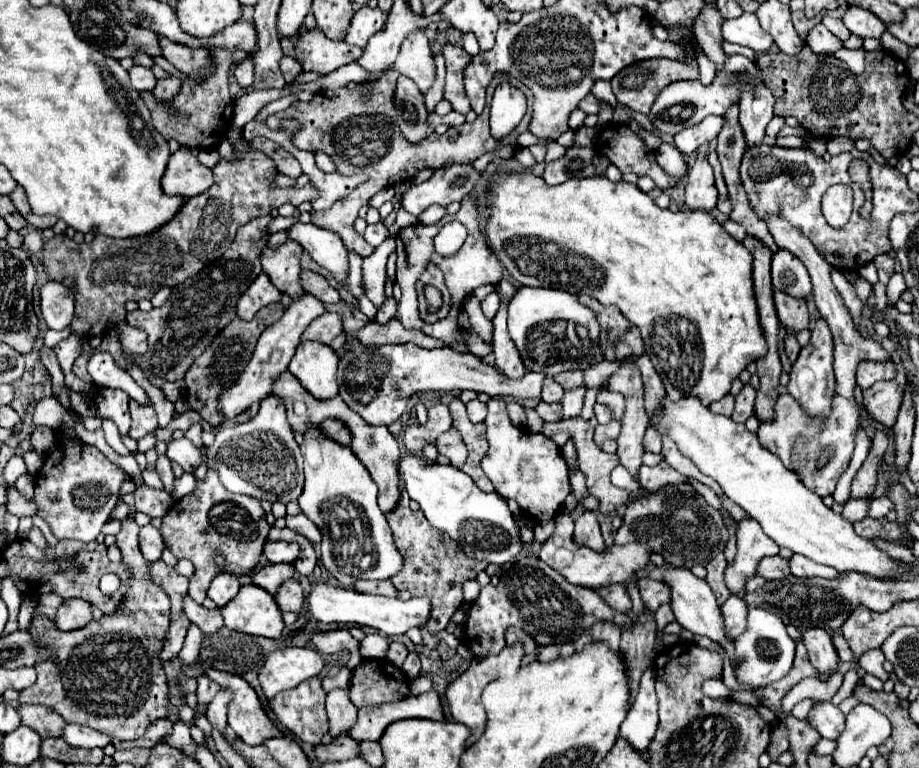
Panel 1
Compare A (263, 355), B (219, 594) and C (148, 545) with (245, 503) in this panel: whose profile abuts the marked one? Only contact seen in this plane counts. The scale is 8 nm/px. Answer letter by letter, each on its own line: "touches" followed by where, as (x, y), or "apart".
A: apart
B: touches (210, 583)
C: touches (162, 537)

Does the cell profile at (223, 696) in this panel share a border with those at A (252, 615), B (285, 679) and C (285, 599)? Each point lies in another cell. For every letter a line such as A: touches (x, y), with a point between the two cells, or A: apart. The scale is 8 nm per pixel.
A: apart
B: apart
C: apart

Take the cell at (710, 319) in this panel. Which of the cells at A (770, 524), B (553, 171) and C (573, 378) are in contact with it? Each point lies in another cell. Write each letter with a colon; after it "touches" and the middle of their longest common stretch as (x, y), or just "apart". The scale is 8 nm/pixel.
A: touches (687, 395)
B: touches (566, 181)
C: apart

